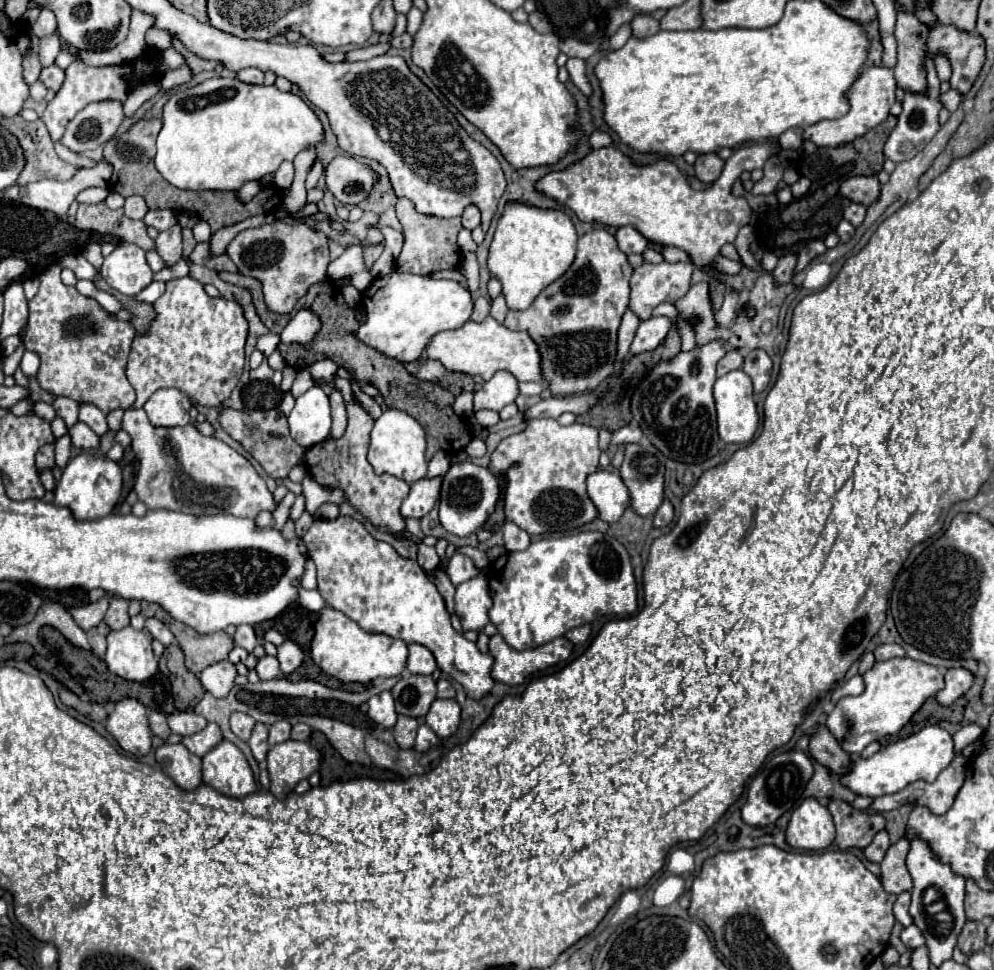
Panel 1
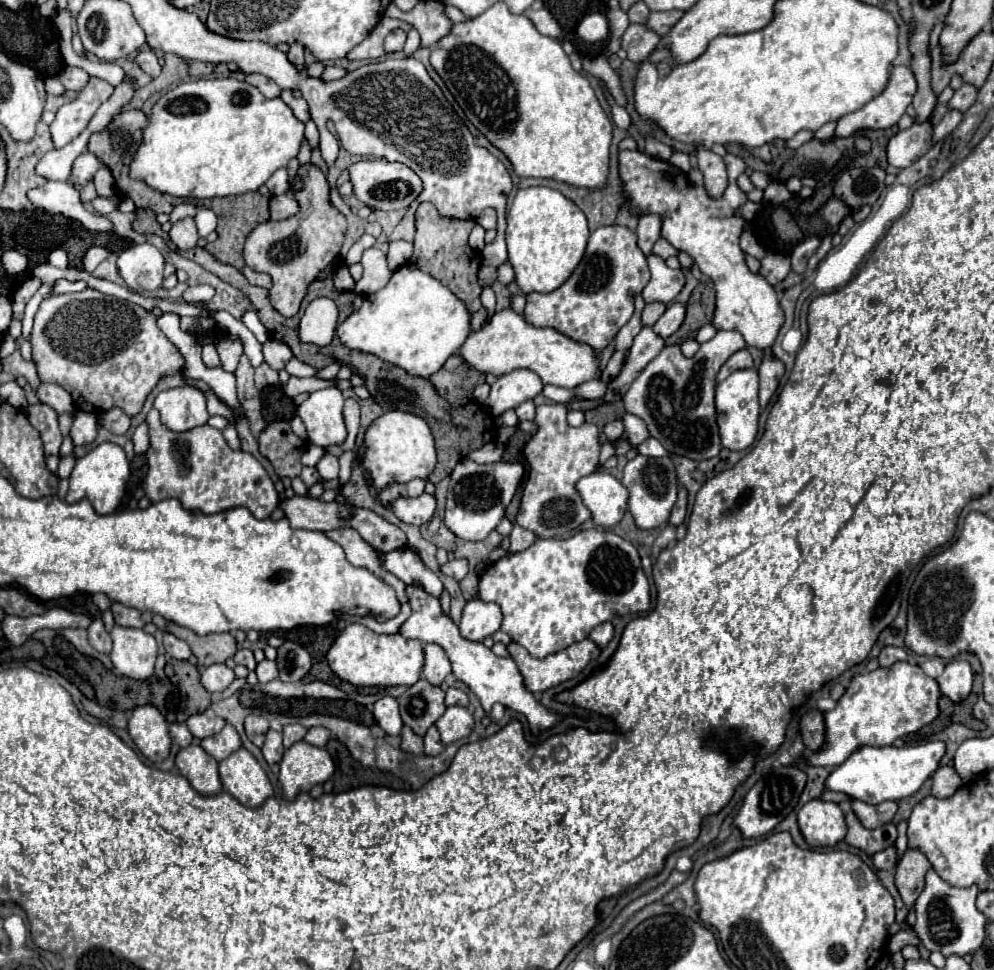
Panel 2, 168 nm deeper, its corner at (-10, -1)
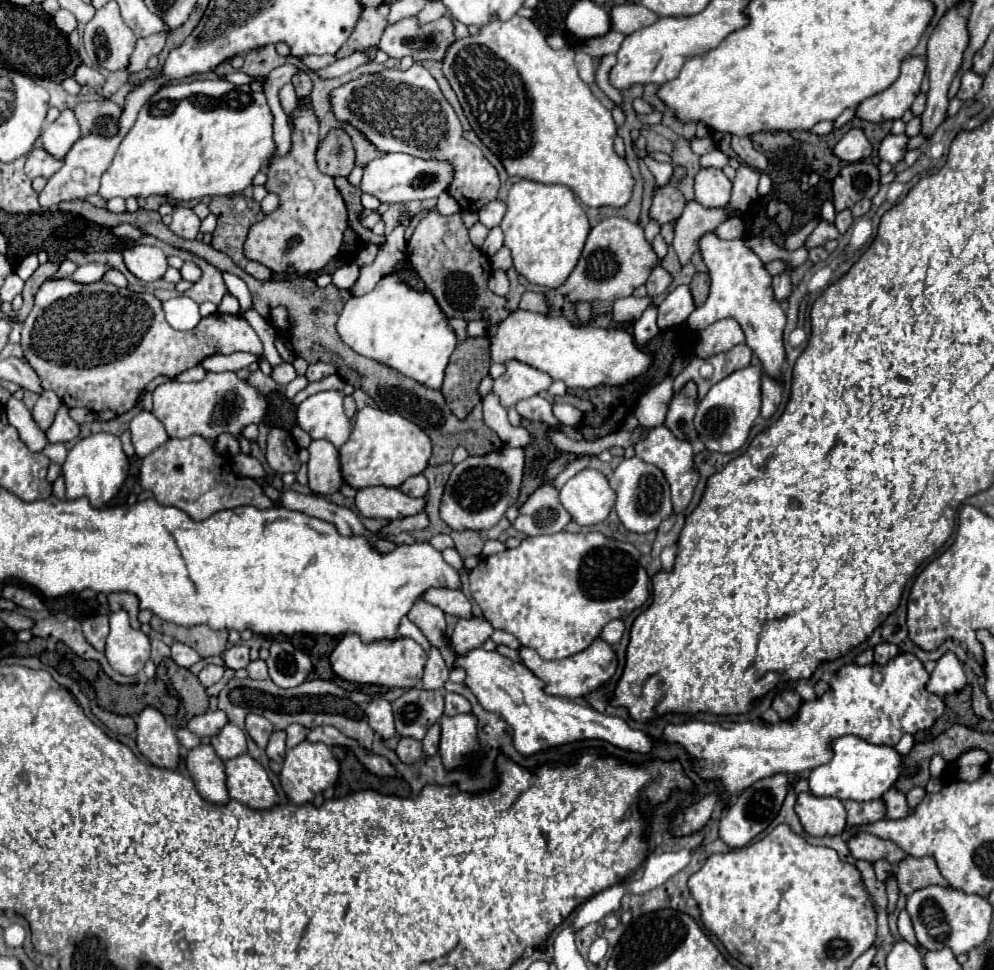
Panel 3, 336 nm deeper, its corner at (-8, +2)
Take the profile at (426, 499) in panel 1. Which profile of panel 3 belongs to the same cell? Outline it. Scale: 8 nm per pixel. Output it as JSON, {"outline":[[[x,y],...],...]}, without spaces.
{"outline":[[[392,487],[358,489],[354,501],[362,517],[388,519],[388,521],[416,515],[426,505],[424,499],[408,497],[400,489],[392,489]]]}

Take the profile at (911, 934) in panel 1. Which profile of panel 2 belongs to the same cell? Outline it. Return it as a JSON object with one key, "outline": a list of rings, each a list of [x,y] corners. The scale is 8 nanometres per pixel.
{"outline":[[[900,928],[892,938],[890,938],[890,952],[900,952],[904,946],[920,946],[920,938],[914,932],[914,928]]]}

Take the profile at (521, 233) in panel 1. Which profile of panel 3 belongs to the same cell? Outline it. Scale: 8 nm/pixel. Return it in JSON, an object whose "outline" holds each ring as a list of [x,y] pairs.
{"outline":[[[520,179],[506,197],[506,215],[500,223],[504,245],[512,251],[514,269],[530,283],[540,287],[560,287],[576,267],[590,233],[588,217],[578,205],[576,195],[566,185],[544,185]]]}

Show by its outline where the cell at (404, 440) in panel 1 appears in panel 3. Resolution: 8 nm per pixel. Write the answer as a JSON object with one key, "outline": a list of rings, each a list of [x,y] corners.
{"outline":[[[364,407],[356,413],[356,423],[350,439],[340,447],[340,465],[344,481],[354,489],[372,485],[400,487],[408,477],[426,469],[432,455],[432,443],[428,435],[412,421],[398,413],[386,413],[374,407]]]}

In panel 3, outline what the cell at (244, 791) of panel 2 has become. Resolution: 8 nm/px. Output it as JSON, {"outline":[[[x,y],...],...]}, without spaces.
{"outline":[[[248,753],[226,761],[226,777],[230,797],[252,809],[272,809],[280,803],[266,769]]]}

